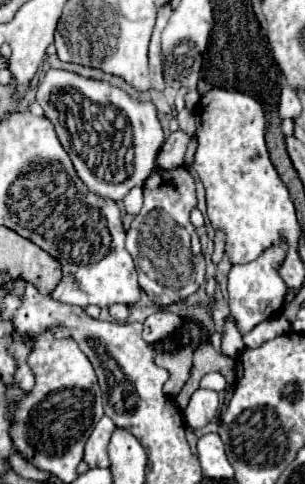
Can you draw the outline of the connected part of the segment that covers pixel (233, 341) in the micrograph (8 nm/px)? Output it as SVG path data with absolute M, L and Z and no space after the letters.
M226 322L224 326L224 338L222 338L222 352L226 356L238 358L238 354L244 350L244 342L242 342L242 334L236 330L236 326L232 322Z

